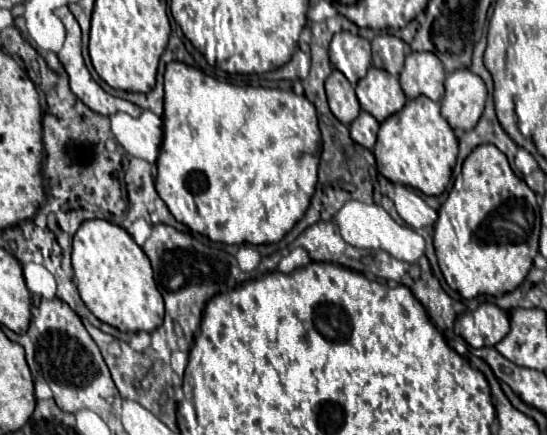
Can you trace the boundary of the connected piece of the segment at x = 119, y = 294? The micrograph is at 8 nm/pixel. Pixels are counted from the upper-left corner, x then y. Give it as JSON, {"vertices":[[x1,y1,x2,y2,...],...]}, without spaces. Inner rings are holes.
{"vertices":[[86,220,72,240,72,270,88,310,120,332,152,332,162,324,164,300,156,288,152,266,142,248,122,228,106,220]]}

